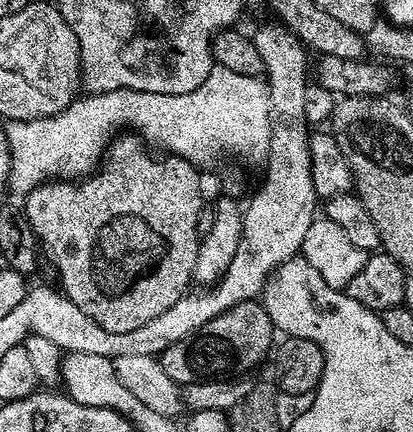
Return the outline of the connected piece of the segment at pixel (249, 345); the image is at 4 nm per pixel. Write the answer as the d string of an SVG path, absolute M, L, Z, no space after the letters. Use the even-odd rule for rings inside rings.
M258 301L241 302L221 312L202 331L186 342L178 342L161 355L163 371L180 384L198 382L200 379L235 376L247 372L250 366L266 359L273 349L273 327L267 310Z

